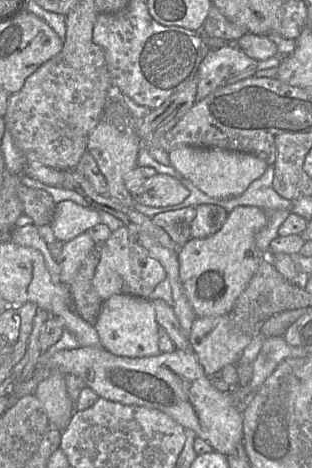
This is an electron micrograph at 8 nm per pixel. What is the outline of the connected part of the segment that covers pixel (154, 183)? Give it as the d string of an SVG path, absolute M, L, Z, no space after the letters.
M157 172L138 189L131 191L131 194L136 203L149 207L165 207L182 203L190 192L176 178Z

